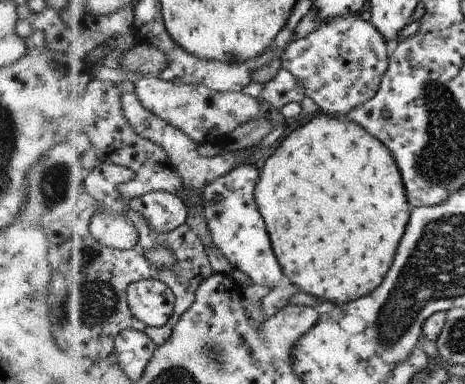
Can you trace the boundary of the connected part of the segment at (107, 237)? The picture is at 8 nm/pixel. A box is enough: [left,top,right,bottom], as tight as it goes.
[86,158,140,250]

